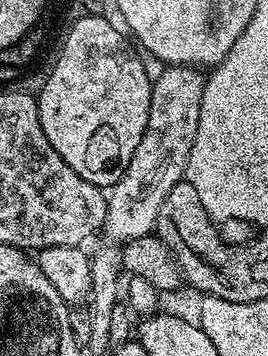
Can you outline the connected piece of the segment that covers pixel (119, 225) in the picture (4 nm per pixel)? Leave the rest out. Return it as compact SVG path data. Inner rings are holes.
M168 65L161 76L152 81L149 106L149 122L125 174L111 185L107 196L107 213L101 229L111 244L122 246L130 240L150 236L155 231L157 214L169 190L184 179L183 171L189 162L189 150L193 150L193 138L197 138L200 121L201 98L204 97L206 77L200 69L190 65Z

